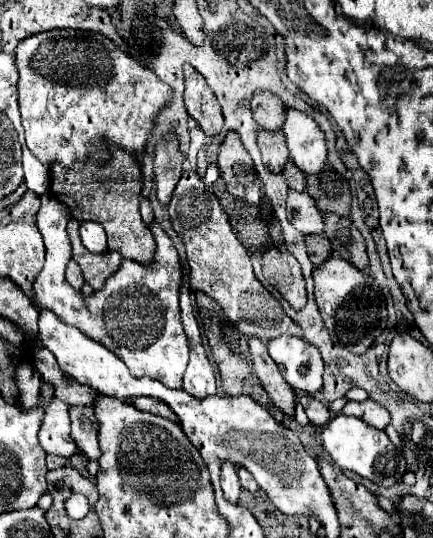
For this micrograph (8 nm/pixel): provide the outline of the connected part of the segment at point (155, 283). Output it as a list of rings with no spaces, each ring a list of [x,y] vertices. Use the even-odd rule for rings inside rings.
[[[53,194],[41,196],[37,228],[45,240],[47,256],[41,274],[33,282],[33,290],[37,296],[35,306],[55,312],[63,322],[101,342],[127,364],[135,378],[147,376],[163,382],[167,388],[181,389],[190,348],[181,328],[181,308],[177,304],[177,296],[181,290],[181,264],[171,238],[167,236],[163,226],[153,220],[153,236],[157,242],[153,264],[143,266],[133,260],[123,260],[119,270],[105,282],[99,292],[95,292],[93,296],[83,296],[65,280],[65,268],[71,258],[71,242],[67,234],[69,220],[69,208],[61,200],[57,200]],[[105,308],[107,320],[103,320]]]

